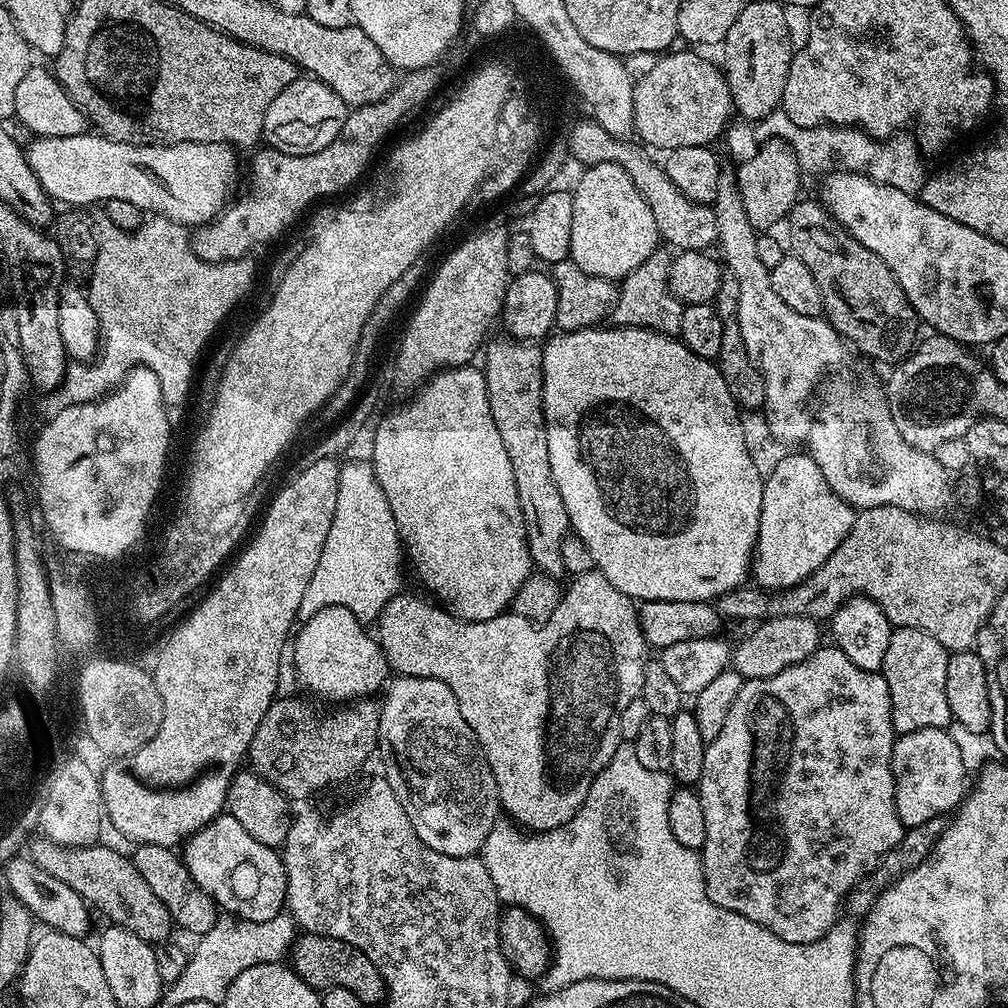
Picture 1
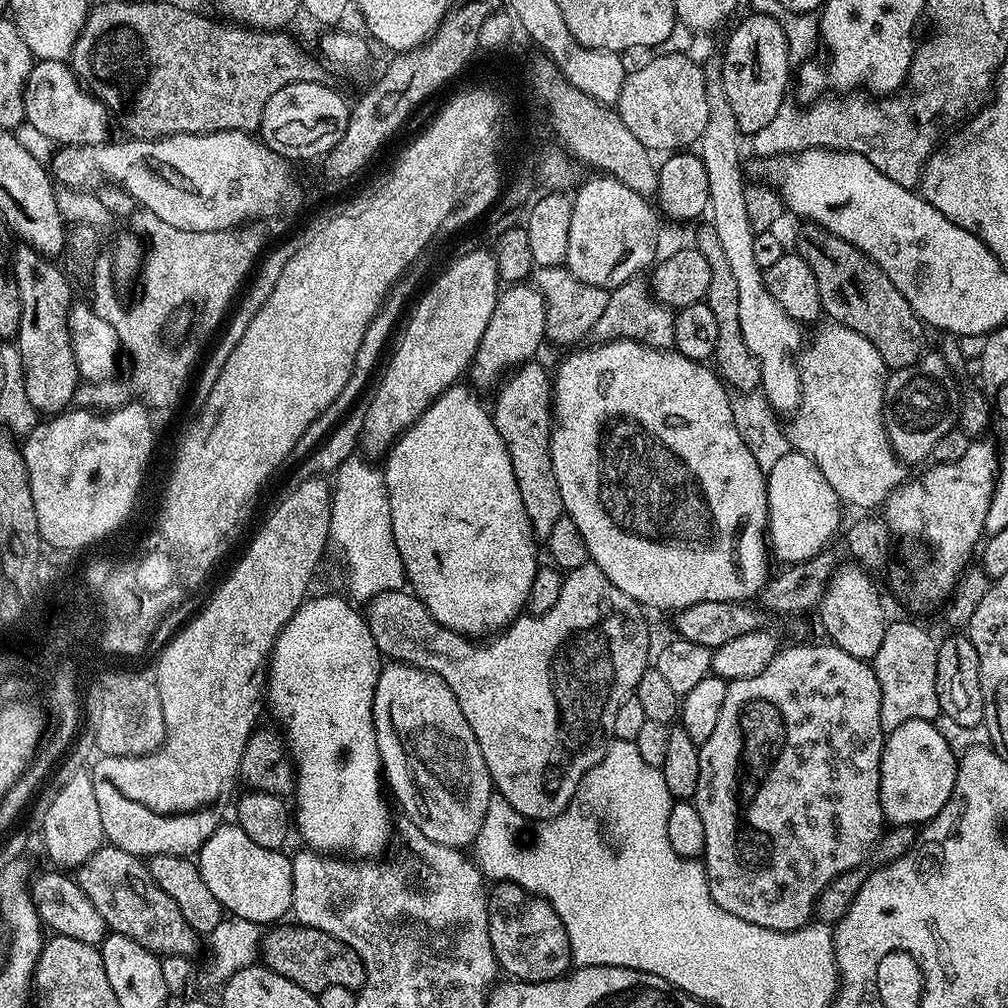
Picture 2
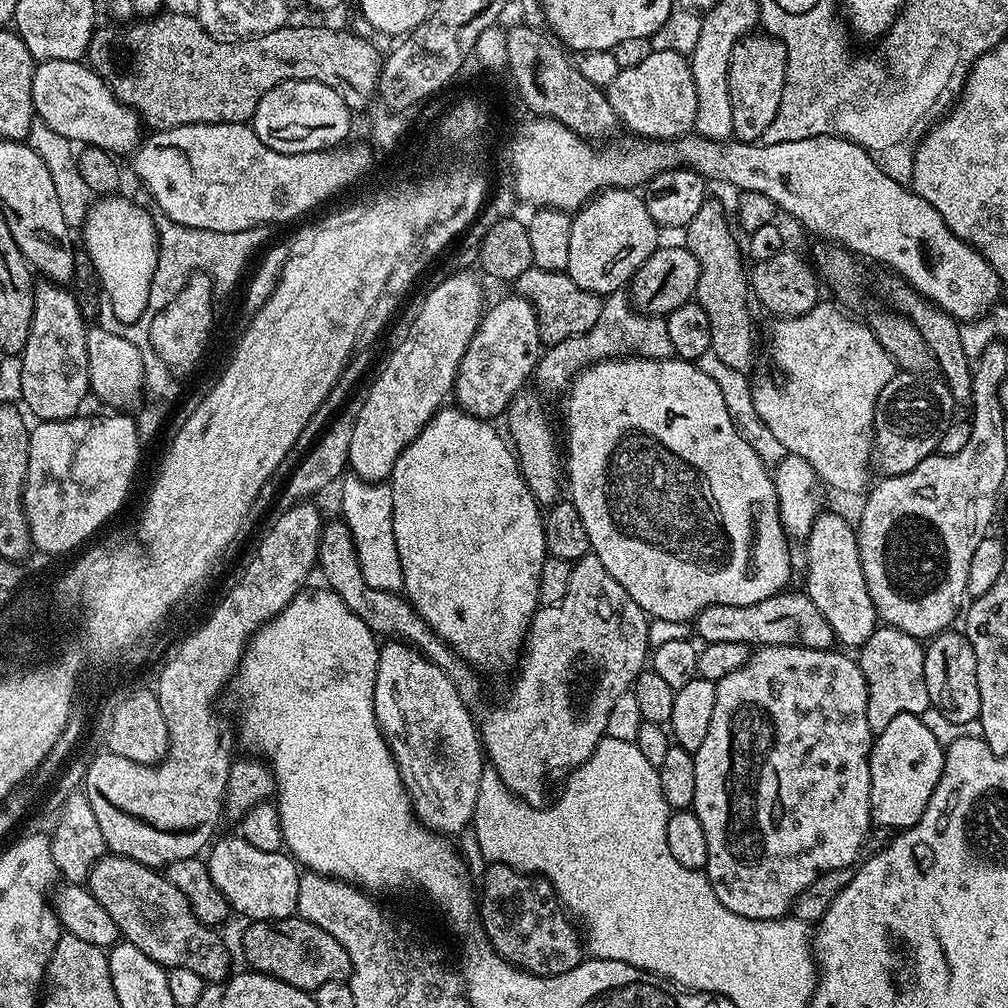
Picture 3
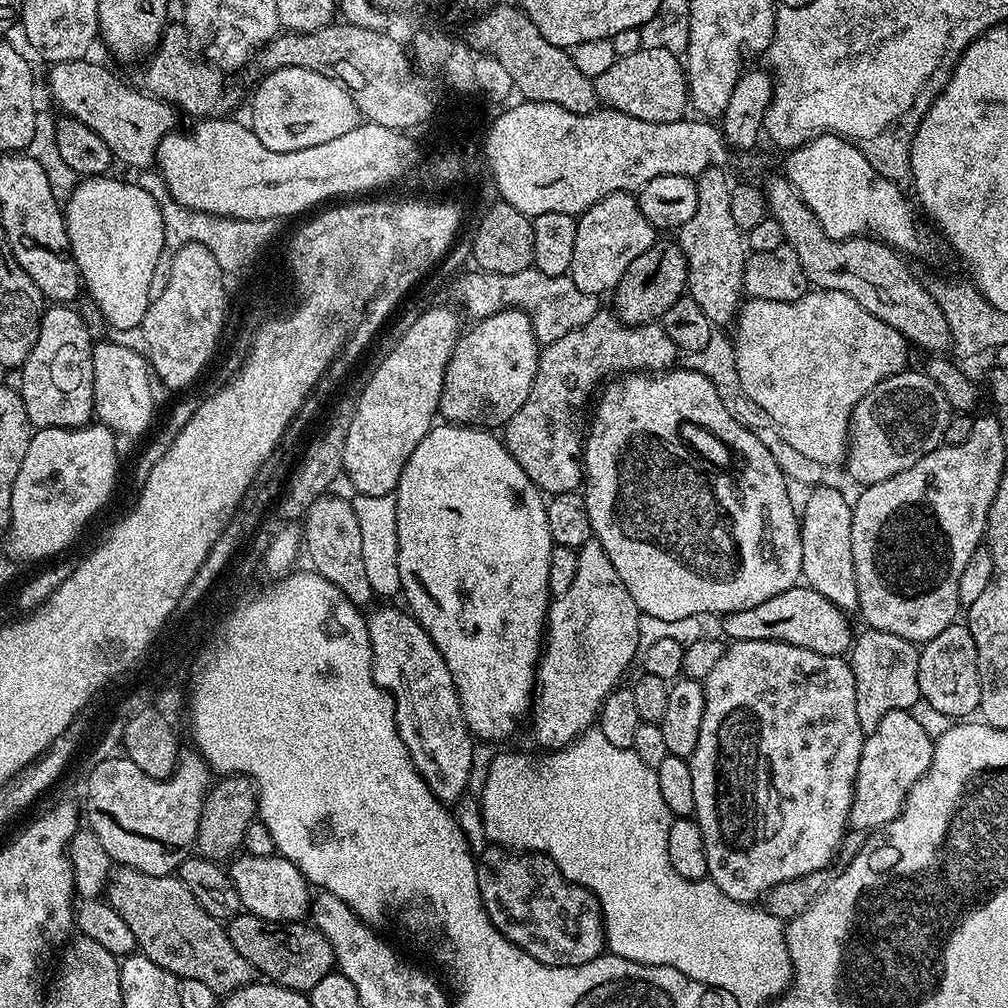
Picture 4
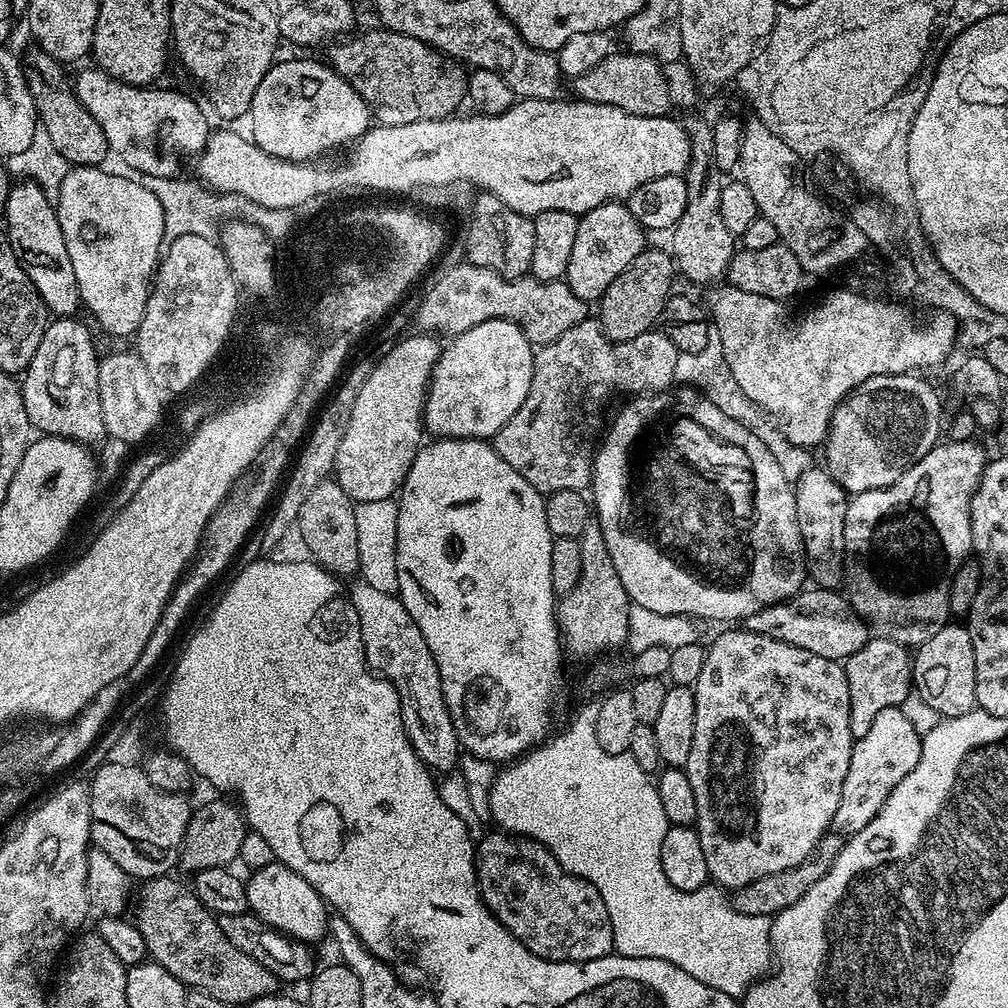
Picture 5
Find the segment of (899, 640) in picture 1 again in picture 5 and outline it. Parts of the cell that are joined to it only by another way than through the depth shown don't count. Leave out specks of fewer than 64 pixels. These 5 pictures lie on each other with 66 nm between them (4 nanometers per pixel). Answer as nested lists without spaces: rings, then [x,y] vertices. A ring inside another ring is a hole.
[[[870,638],[858,654],[843,661],[846,682],[850,686],[850,730],[853,737],[866,734],[882,710],[898,708],[914,692],[912,656],[905,645],[891,638]]]

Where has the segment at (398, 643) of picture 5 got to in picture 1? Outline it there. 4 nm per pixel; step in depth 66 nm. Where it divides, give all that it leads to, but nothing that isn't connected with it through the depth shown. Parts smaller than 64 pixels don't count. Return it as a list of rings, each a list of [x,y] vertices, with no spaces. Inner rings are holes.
[[[401,675],[395,679],[387,685],[380,704],[378,748],[381,753],[385,752],[383,775],[402,802],[410,818],[410,826],[414,826],[418,838],[422,838],[430,850],[451,856],[477,855],[486,842],[486,834],[490,834],[502,812],[498,786],[486,762],[486,754],[474,730],[466,726],[466,718],[462,718],[462,710],[458,710],[458,702],[446,682]]]

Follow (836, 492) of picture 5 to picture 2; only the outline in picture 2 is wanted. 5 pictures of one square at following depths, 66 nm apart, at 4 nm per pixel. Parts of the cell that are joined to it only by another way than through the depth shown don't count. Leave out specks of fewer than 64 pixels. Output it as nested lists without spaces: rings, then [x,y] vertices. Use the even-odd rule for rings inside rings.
[[[851,567],[841,572],[839,569],[825,586],[824,597],[818,605],[820,624],[831,643],[854,658],[870,662],[878,654],[878,646],[882,646],[882,634],[886,634],[890,616],[884,613],[884,600],[875,582],[868,577],[871,575],[863,567]]]

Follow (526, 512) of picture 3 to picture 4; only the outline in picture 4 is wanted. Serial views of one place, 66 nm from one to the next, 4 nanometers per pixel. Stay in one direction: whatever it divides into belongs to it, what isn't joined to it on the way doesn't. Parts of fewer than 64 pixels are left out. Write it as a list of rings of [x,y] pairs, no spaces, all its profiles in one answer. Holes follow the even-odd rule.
[[[447,422],[437,423],[414,446],[414,454],[405,462],[400,481],[394,493],[396,497],[396,517],[398,518],[398,574],[403,603],[412,617],[430,634],[434,646],[438,646],[438,654],[446,662],[450,674],[454,678],[456,693],[462,706],[464,720],[468,723],[468,731],[477,741],[504,740],[516,728],[520,719],[527,717],[536,687],[536,670],[540,663],[540,654],[546,635],[546,621],[550,593],[548,575],[550,574],[550,554],[554,547],[550,538],[550,526],[546,522],[545,493],[537,488],[530,478],[526,478],[526,470],[518,466],[518,462],[508,453],[503,439],[499,435],[483,428],[461,426]]]

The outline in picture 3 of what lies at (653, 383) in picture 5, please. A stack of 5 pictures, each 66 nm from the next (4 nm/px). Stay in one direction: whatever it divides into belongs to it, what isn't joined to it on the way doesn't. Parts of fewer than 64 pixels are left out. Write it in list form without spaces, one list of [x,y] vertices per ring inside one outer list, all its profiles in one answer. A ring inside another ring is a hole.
[[[621,290],[609,292],[603,297],[600,317],[586,334],[566,338],[566,342],[547,345],[536,363],[534,384],[541,393],[567,393],[573,379],[600,360],[614,360],[625,356],[646,356],[650,360],[671,360],[674,353],[670,346],[670,333],[666,330],[666,319],[662,316],[647,316],[632,305],[629,293]]]

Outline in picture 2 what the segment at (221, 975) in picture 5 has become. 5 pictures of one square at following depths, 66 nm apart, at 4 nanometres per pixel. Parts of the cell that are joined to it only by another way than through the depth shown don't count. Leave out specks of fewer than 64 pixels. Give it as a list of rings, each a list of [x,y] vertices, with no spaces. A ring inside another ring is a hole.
[[[105,846],[99,848],[85,864],[80,865],[74,879],[86,894],[86,898],[90,898],[90,902],[94,902],[98,914],[102,914],[102,918],[112,932],[122,934],[126,938],[134,938],[134,942],[146,946],[146,950],[155,952],[161,957],[195,957],[197,932],[186,922],[186,918],[182,916],[182,910],[178,910],[178,902],[174,902],[174,898],[170,898],[170,894],[166,894],[166,890],[162,890],[162,886],[158,886],[152,881],[147,863],[141,857],[130,855],[121,848]]]

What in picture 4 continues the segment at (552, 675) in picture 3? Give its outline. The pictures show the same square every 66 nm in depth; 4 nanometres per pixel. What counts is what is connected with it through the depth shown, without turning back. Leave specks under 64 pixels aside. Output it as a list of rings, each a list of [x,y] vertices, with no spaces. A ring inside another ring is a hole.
[[[593,538],[587,540],[587,542],[578,549],[576,557],[578,558],[578,570],[574,574],[574,582],[570,582],[570,590],[566,590],[566,594],[555,597],[555,599],[549,603],[546,635],[540,654],[540,663],[536,670],[536,687],[530,705],[530,721],[532,720],[532,736],[536,739],[536,744],[540,747],[540,750],[565,748],[565,746],[572,743],[580,733],[593,727],[593,725],[597,723],[602,702],[618,687],[621,681],[623,681],[620,679],[623,678],[624,671],[631,666],[632,659],[634,659],[635,656],[637,659],[638,653],[642,648],[642,643],[640,644],[640,620],[642,621],[640,607],[634,602],[634,598],[630,598],[630,590],[626,590],[622,578],[618,578],[618,570],[614,570],[614,562],[610,562],[606,550],[602,550],[600,543]]]

